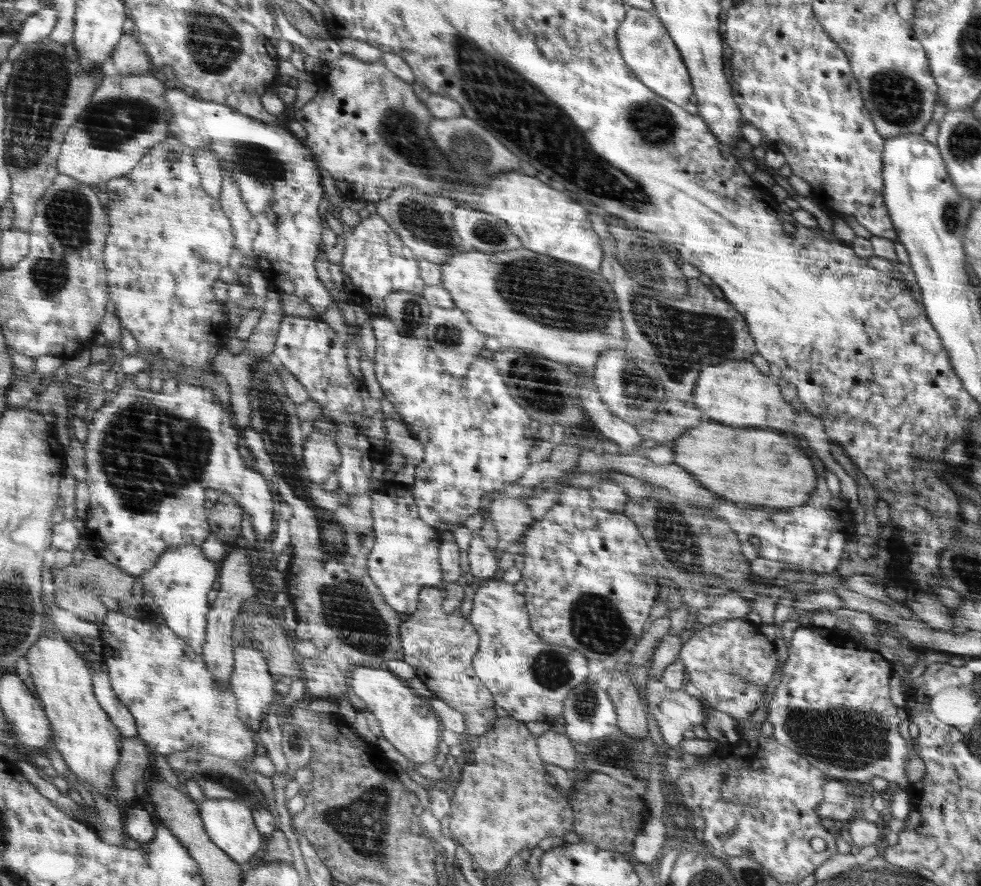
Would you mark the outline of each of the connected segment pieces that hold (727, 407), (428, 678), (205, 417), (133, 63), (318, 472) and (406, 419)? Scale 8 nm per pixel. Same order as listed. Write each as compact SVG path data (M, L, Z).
M730 360L726 363L704 368L701 372L692 400L710 421L744 428L786 428L798 432L807 440L809 447L824 462L824 467L836 474L841 482L841 497L856 508L859 504L856 481L838 464L831 453L831 441L826 433L826 426L819 417L808 410L794 410L780 394L779 378L760 372L750 360Z
M424 588L420 592L418 610L406 617L403 626L399 628L402 660L414 669L415 676L433 692L434 697L441 698L450 708L462 714L466 732L461 734L463 739L460 742L474 744L481 734L491 730L498 718L492 694L487 685L475 675L473 668L475 656L479 653L479 633L471 620L462 616L460 609L448 613L443 608L445 599L446 590Z
M126 375L119 392L114 395L112 402L105 402L100 408L94 411L90 424L87 424L88 435L84 443L85 448L85 466L86 466L86 484L90 493L90 505L86 519L81 522L86 540L89 544L91 554L103 557L110 561L112 565L131 573L138 577L144 571L148 571L159 563L160 556L164 552L171 551L173 548L183 547L184 544L196 544L202 546L208 538L208 522L206 522L206 508L204 508L204 490L214 488L226 492L235 498L243 512L250 517L251 526L256 535L263 541L264 538L272 534L272 520L274 520L274 504L272 504L272 494L268 490L268 482L263 473L254 472L252 467L246 468L240 454L238 454L238 432L230 424L230 414L224 410L220 400L214 396L214 392L209 387L197 386L188 383L188 380L168 380L163 387L162 392L144 391L133 381L134 375Z
M124 33L124 38L112 52L112 60L118 73L124 76L147 75L150 73L150 60L147 52L144 52L144 45L136 42L134 34Z
M315 429L304 441L304 462L307 464L307 475L314 484L322 485L330 472L340 466L340 452L335 440Z
M373 317L372 328L376 338L374 370L383 398L392 402L411 437L423 446L424 458L415 466L415 479L410 485L419 506L419 518L432 528L462 526L469 516L481 512L482 496L493 491L503 492L508 483L516 482L525 474L530 466L528 452L535 439L528 430L530 418L512 400L492 360L476 360L472 364L472 376L460 378L443 368L439 355L427 340L404 336L390 318Z

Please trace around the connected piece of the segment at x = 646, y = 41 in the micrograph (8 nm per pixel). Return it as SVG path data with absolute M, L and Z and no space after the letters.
M632 7L628 12L628 20L624 20L624 28L620 28L620 48L624 52L624 60L628 60L628 68L652 92L670 100L673 104L684 107L692 104L692 78L687 62L684 62L680 48L676 46L667 25L653 11Z

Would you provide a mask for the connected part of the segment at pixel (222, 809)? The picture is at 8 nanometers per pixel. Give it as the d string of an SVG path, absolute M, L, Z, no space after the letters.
M204 798L200 802L200 813L203 815L211 840L239 865L242 862L249 862L250 858L260 850L262 840L260 840L260 832L256 828L254 814L249 806L234 800Z

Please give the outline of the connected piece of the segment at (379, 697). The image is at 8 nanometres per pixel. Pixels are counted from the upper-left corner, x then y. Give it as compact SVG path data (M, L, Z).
M356 668L350 673L348 681L350 692L355 701L362 700L367 709L374 714L380 724L382 734L398 752L409 758L411 762L432 762L438 752L438 734L440 722L428 710L426 697L416 696L408 686L404 686L394 674L378 668Z

